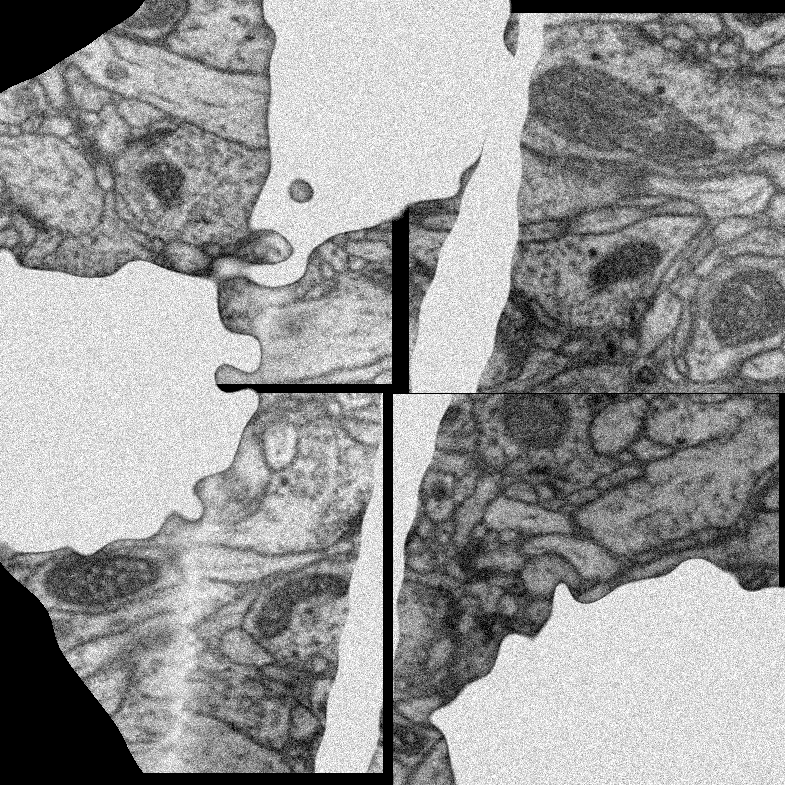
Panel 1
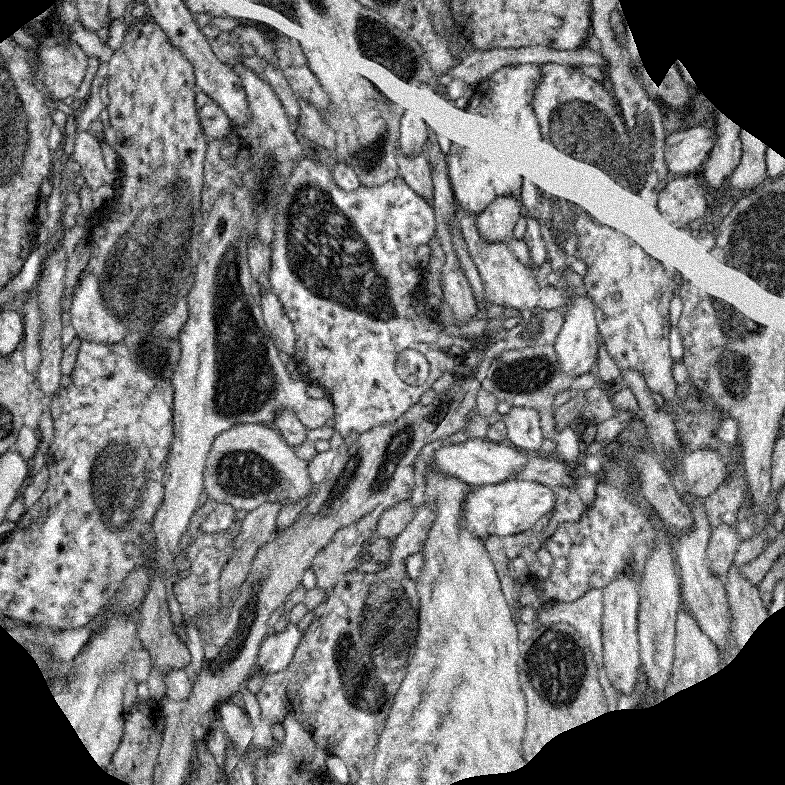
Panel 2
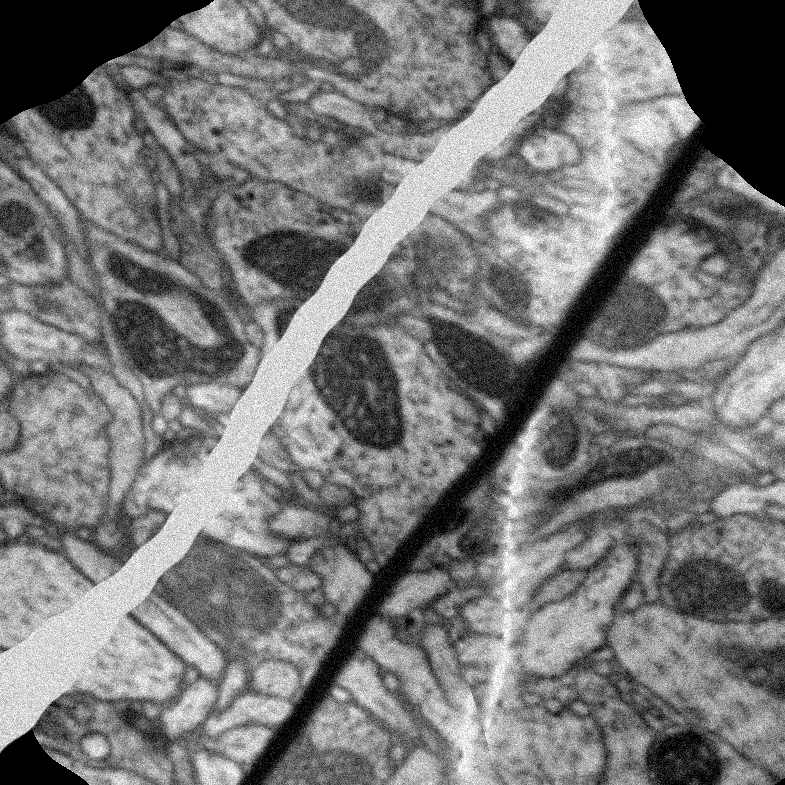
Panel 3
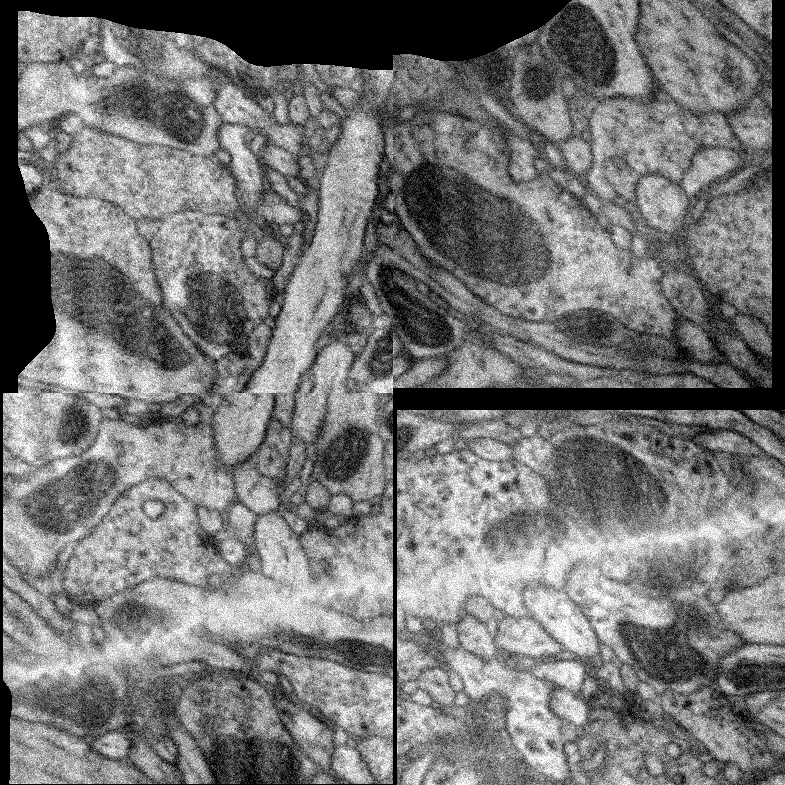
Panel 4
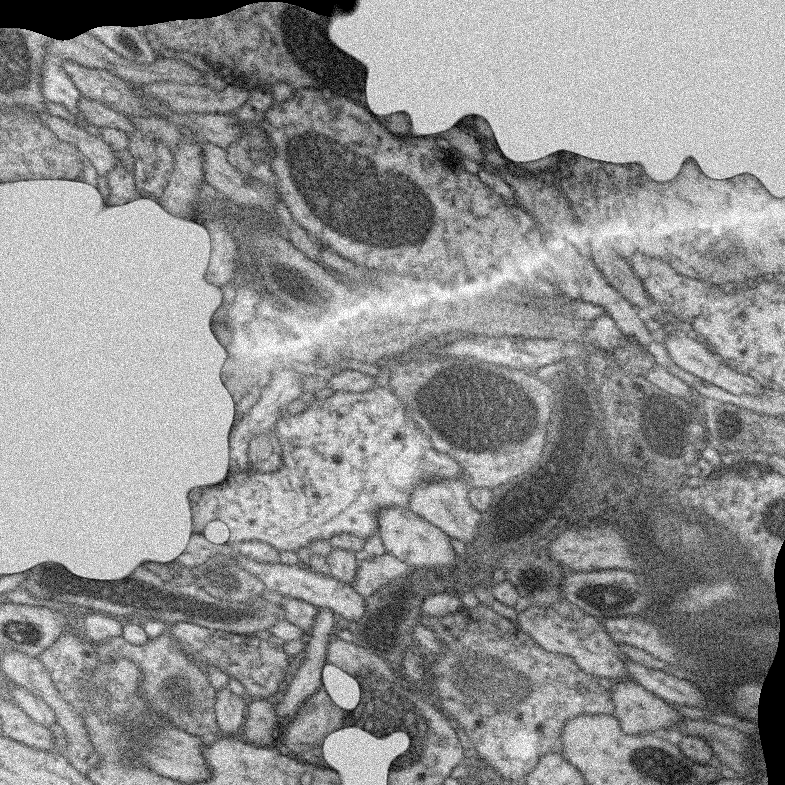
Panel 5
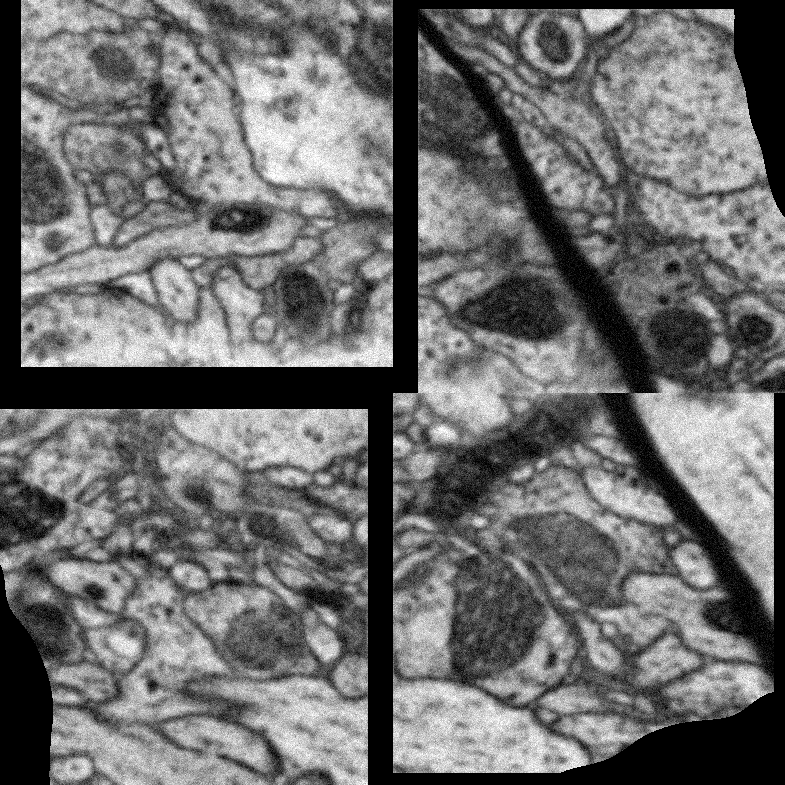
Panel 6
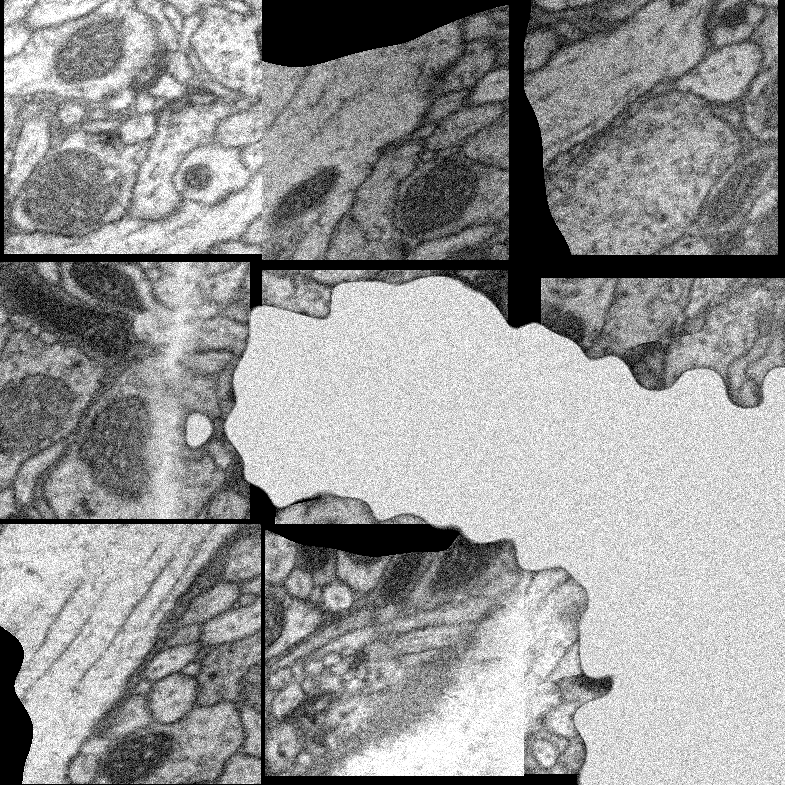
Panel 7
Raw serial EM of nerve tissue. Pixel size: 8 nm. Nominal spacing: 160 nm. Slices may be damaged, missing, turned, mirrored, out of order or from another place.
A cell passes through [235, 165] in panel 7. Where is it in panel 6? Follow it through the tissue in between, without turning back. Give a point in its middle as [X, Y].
[120, 648]

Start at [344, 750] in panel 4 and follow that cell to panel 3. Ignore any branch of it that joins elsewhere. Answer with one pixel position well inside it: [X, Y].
[268, 710]

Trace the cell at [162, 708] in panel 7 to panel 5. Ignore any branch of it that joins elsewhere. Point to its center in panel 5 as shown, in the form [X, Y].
[638, 713]

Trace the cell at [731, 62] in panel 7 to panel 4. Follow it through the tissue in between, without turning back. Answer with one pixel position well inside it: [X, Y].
[708, 165]

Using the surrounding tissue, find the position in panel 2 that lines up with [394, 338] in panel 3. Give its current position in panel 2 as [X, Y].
[284, 284]

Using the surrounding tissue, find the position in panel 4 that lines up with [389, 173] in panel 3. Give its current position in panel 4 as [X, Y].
[684, 341]

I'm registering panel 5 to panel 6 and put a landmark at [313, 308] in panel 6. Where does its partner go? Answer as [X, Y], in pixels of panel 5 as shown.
[259, 422]

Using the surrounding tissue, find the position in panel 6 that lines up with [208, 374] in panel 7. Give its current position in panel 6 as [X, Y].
[322, 532]

